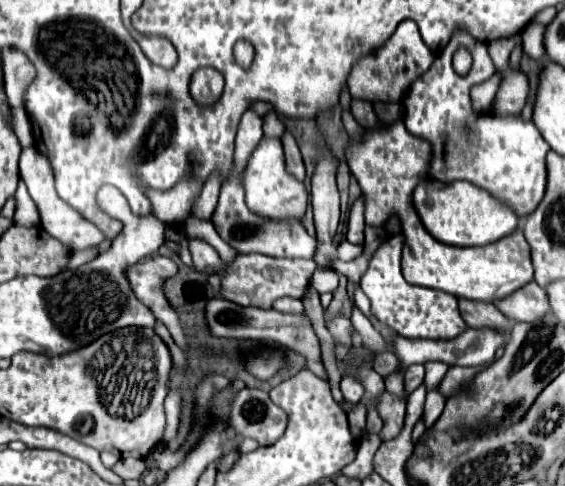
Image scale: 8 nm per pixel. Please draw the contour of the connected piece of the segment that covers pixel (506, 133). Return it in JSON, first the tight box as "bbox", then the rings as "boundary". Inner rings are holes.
{"bbox":[405,32,549,222],"boundary":[[[457,32],[439,58],[435,58],[433,66],[421,78],[417,78],[417,82],[413,82],[411,96],[405,98],[405,128],[411,134],[431,142],[431,178],[441,182],[473,182],[513,208],[519,222],[525,222],[525,216],[537,208],[545,194],[545,156],[549,152],[549,144],[543,140],[531,120],[525,122],[521,116],[475,116],[471,112],[471,86],[485,82],[493,74],[495,66],[487,54],[485,42],[473,40],[465,32]],[[461,46],[475,52],[475,64],[465,76],[459,76],[451,64],[453,52]]]}

